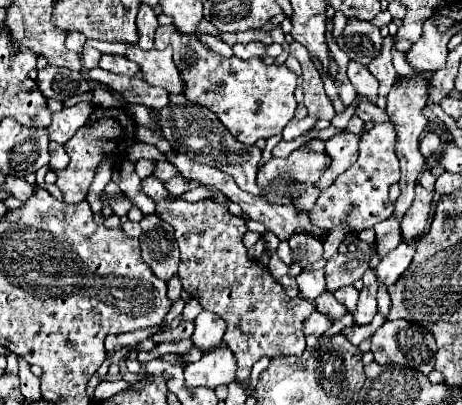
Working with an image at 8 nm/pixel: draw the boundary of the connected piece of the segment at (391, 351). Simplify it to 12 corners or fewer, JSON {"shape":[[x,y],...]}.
{"shape":[[406,319],[372,335],[374,361],[428,375],[436,341]]}

